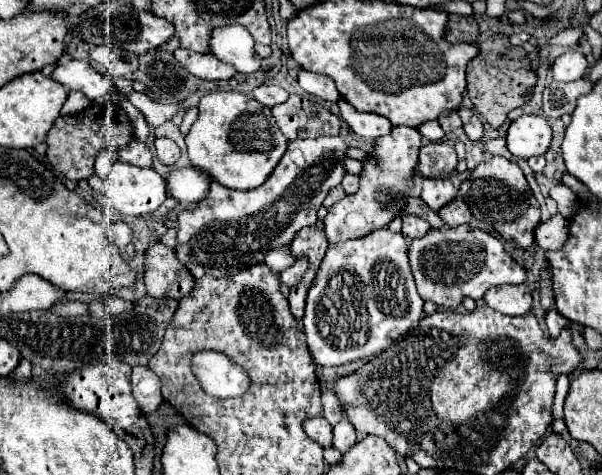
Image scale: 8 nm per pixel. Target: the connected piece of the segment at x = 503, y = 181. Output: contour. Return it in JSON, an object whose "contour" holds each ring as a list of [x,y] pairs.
{"contour":[[[494,156],[488,162],[478,164],[466,182],[462,182],[458,196],[470,206],[472,214],[480,222],[488,222],[506,242],[512,242],[516,248],[530,248],[534,244],[534,226],[540,222],[540,208],[536,198],[530,192],[530,186],[518,168],[518,164]]]}

